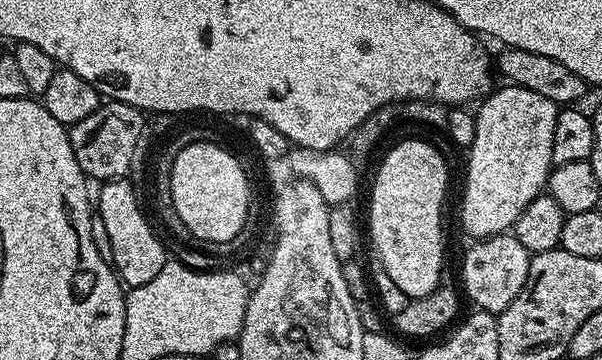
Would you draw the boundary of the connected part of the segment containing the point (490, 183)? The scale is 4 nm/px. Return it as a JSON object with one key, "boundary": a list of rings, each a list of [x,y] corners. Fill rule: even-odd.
{"boundary":[[[500,86],[479,104],[474,141],[467,152],[468,176],[464,179],[460,223],[473,240],[511,232],[518,217],[522,217],[522,209],[547,188],[554,166],[552,150],[558,105],[539,93],[530,93],[530,89]]]}

